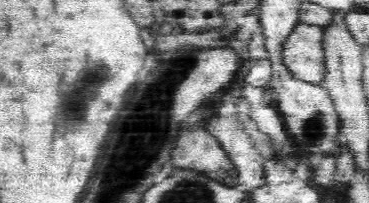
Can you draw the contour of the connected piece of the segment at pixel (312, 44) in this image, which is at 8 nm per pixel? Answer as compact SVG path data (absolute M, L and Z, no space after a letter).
M306 22L297 23L289 36L285 38L281 50L281 59L297 78L322 84L323 76L325 76L325 63L321 38L323 38L323 26L307 24Z

